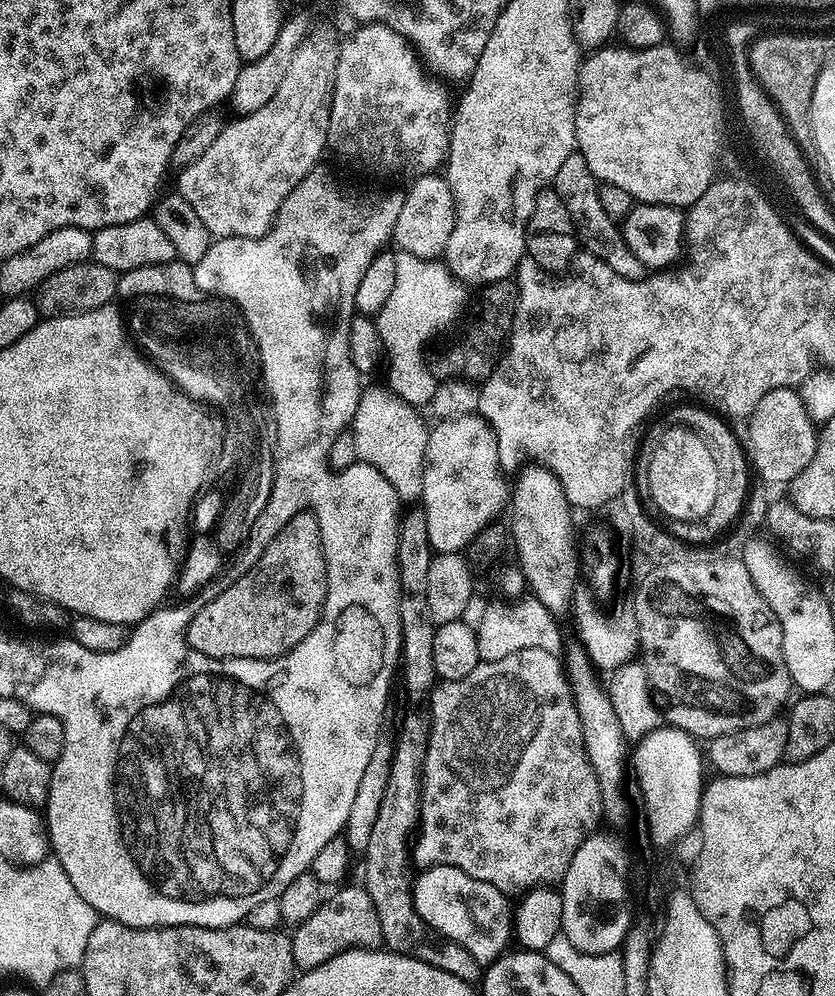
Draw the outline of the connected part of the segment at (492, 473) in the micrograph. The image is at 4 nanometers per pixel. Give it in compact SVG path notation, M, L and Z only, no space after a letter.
M480 415L437 423L428 433L424 477L419 499L426 514L433 553L463 553L484 527L493 523L510 500L510 488L504 485L498 442L492 428Z

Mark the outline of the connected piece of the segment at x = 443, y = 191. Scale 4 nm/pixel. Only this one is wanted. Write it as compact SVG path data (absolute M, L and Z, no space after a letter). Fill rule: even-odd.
M443 175L418 176L407 185L408 192L403 193L402 211L398 213L398 222L394 222L394 234L392 240L395 247L406 254L414 254L414 258L434 260L443 257L446 250L446 242L450 242L450 234L454 234L454 222L456 221L456 203L454 194L450 190L447 179Z

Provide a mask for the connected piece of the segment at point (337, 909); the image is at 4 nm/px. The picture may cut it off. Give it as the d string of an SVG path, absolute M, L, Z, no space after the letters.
M340 886L336 892L329 895L300 924L295 925L291 933L294 962L297 969L307 970L322 966L330 958L343 952L350 952L353 948L376 950L384 943L382 938L382 922L378 922L378 910L374 910L374 902L370 902L370 894L363 886L348 888Z

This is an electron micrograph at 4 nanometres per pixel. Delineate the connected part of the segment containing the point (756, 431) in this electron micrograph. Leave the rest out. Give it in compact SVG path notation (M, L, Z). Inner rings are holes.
M796 388L770 390L770 394L766 394L766 398L758 402L758 406L754 406L746 424L748 424L747 459L755 475L757 472L766 483L791 485L793 478L802 474L806 466L810 466L810 458L814 458L816 449L818 428Z

